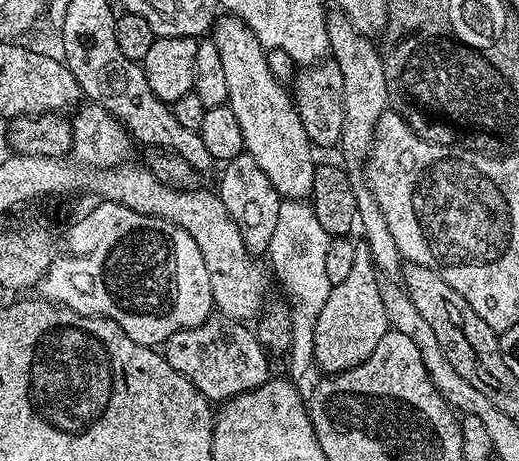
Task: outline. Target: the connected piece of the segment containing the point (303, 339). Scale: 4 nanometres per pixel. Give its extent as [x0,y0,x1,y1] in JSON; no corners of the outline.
[268,200,332,379]

